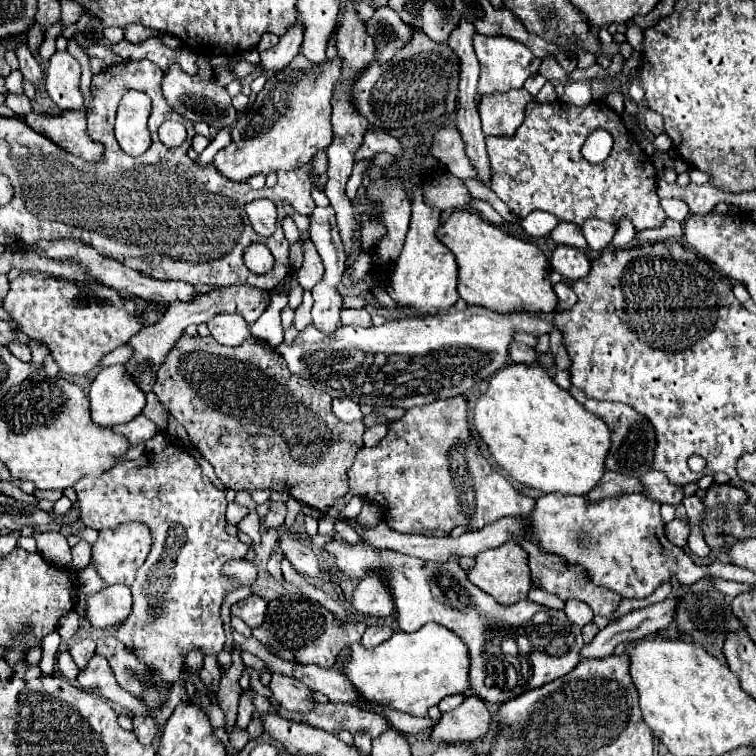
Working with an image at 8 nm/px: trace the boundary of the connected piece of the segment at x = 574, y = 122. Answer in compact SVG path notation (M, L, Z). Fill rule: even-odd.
M558 100L552 104L530 102L526 106L526 118L514 136L486 138L492 192L518 218L526 218L534 210L544 210L574 224L584 224L588 218L616 224L622 214L626 214L638 232L660 228L666 214L656 194L654 162L630 130L626 136L626 126L620 114L610 110L606 102L574 106ZM598 128L612 134L614 146L610 158L600 164L590 164L580 150L588 134Z

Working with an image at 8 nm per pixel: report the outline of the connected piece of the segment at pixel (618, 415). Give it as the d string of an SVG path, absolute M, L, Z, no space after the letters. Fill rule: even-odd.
M586 400L584 404L586 410L594 412L596 416L600 416L608 428L612 430L612 448L608 452L608 460L606 460L606 468L626 474L626 476L644 476L650 468L652 468L652 460L654 460L654 448L656 448L656 440L654 440L654 426L650 424L650 420L646 420L646 416L638 414L634 408L624 406L620 402L598 402L598 400Z

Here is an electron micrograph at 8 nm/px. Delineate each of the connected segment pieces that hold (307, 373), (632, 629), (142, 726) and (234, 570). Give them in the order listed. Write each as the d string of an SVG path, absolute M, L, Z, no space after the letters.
M468 306L464 312L446 312L446 314L438 314L438 316L426 316L426 318L402 318L402 320L388 320L386 324L382 326L370 326L370 328L360 328L360 326L338 326L336 332L332 334L326 334L318 328L314 328L312 324L306 326L302 332L298 332L296 340L286 346L278 346L280 348L286 348L288 350L288 358L286 358L286 364L290 368L290 372L294 374L300 374L302 378L310 380L310 384L314 384L314 388L330 394L332 398L352 398L354 402L358 404L370 404L370 406L402 406L402 408L412 408L412 406L424 406L424 404L430 404L434 400L440 400L440 398L450 398L450 396L458 396L458 394L466 394L476 382L480 380L486 380L490 378L496 370L500 370L506 360L508 360L508 344L512 342L512 332L514 330L526 330L528 334L532 336L540 336L540 334L548 334L550 330L554 328L553 322L546 319L546 316L538 314L538 316L532 316L528 312L514 312L514 314L496 314L492 310L486 310L486 308L480 308L480 306Z
M675 577L671 579L671 583L672 592L668 594L666 600L662 600L662 602L658 602L658 604L650 604L650 606L640 608L640 610L634 610L634 612L622 616L620 620L610 622L606 628L602 628L602 630L594 636L594 640L592 640L590 644L586 644L586 646L582 648L580 658L606 658L606 656L610 656L610 654L614 652L614 648L616 648L618 644L622 644L622 642L642 640L642 638L648 636L648 634L656 634L656 632L668 628L668 626L674 622L674 604L678 604L678 588L680 588L680 582L678 582Z
M132 716L132 724L134 724L134 734L138 738L140 744L150 746L152 744L152 734L158 732L158 722L152 716Z
M240 558L240 560L230 560L222 568L222 576L230 580L238 580L240 586L252 586L258 578L258 568L254 562Z

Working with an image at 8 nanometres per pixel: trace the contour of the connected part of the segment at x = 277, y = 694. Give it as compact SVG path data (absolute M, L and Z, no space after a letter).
M272 674L272 682L270 682L270 690L274 694L274 698L286 708L286 710L298 710L298 712L308 712L310 708L314 708L316 700L312 698L312 690L294 680L288 678L284 674Z

